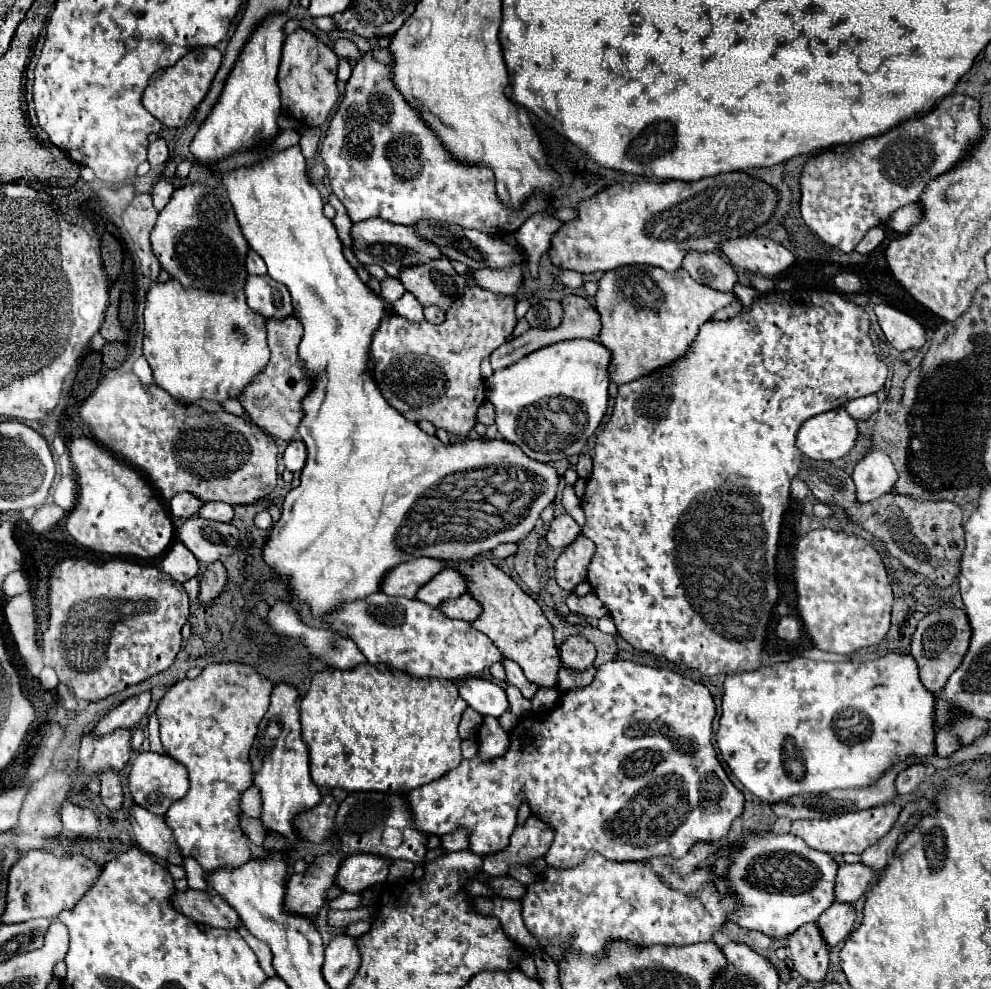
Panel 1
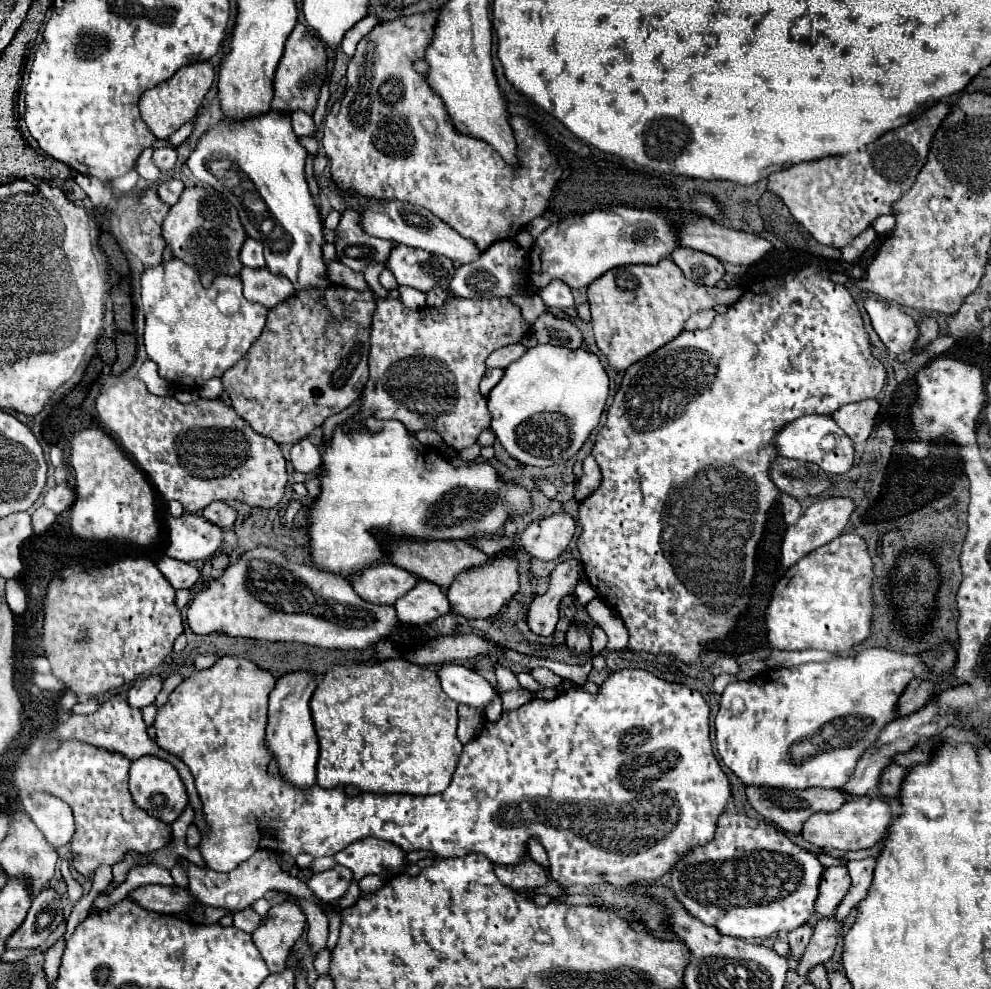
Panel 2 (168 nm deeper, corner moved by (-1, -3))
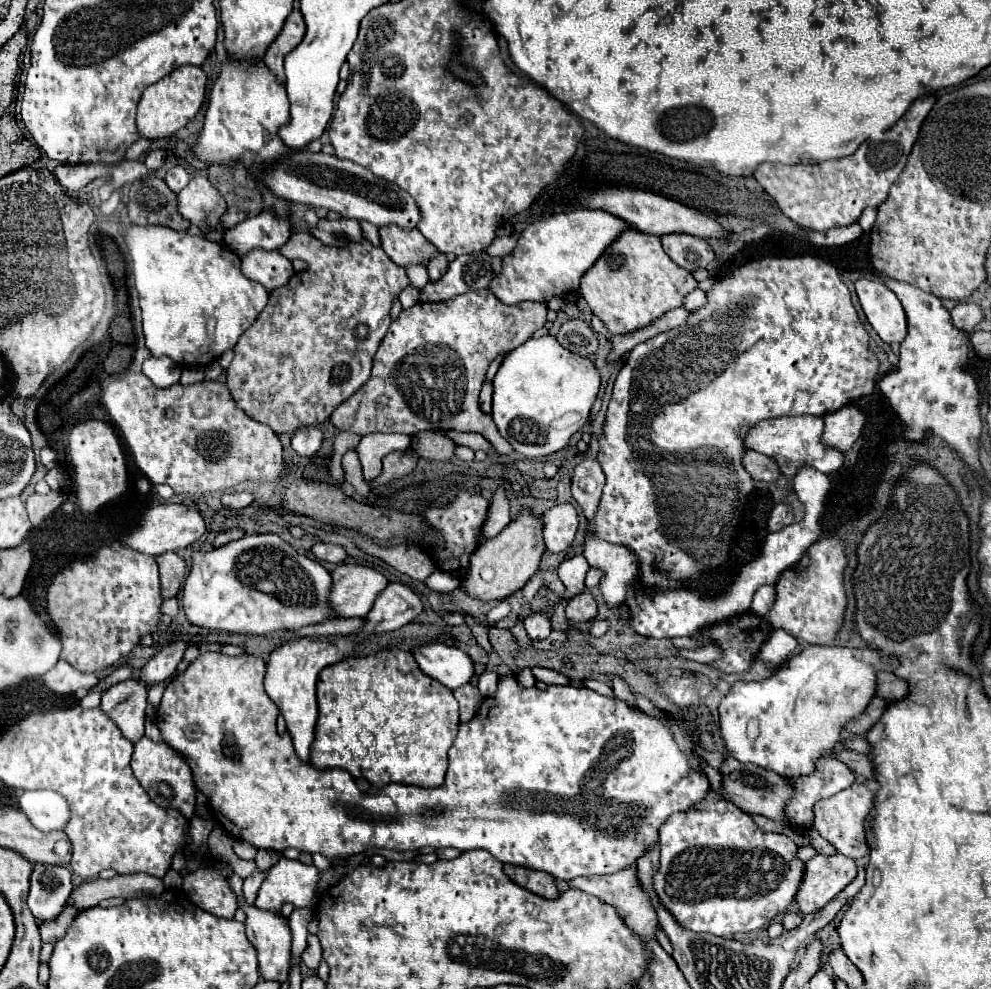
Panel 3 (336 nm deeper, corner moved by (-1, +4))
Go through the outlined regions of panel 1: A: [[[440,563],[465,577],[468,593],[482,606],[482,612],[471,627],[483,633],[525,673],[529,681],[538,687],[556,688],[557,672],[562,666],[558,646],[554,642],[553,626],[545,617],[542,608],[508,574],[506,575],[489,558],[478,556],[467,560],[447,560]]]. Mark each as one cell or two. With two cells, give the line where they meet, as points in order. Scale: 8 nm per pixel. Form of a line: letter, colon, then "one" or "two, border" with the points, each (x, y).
A: one

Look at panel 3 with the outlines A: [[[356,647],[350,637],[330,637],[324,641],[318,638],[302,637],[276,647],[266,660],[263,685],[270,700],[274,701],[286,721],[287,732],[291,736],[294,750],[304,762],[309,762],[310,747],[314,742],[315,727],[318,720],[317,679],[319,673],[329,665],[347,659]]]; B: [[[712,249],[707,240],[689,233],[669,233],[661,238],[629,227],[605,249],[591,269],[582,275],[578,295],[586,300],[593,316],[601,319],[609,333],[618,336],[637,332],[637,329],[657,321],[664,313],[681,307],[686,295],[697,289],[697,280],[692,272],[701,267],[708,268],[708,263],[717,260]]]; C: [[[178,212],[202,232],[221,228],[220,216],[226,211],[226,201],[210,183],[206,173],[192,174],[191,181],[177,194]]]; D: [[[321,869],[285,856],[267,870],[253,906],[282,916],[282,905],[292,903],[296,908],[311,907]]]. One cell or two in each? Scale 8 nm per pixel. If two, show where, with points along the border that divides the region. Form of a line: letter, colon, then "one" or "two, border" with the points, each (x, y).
A: one
B: two, border (660, 237), (659, 241), (663, 250), (678, 265), (691, 272)
C: one
D: one

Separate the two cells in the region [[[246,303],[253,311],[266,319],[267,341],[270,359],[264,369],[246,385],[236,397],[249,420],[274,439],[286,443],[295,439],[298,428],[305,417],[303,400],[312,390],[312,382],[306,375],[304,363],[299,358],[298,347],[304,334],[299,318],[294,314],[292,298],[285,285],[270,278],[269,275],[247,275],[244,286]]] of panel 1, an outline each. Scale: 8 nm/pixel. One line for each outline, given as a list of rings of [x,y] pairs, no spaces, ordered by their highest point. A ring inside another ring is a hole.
[[[247,275],[247,280],[244,286],[246,303],[253,311],[263,315],[268,319],[283,319],[284,317],[294,314],[292,298],[285,285],[278,283],[270,278],[269,275]]]
[[[295,314],[283,319],[266,320],[267,341],[270,359],[264,369],[246,385],[236,397],[241,403],[249,420],[268,433],[274,439],[286,443],[295,439],[298,428],[305,417],[303,400],[312,390],[312,382],[306,375],[304,363],[299,358],[298,347],[304,334],[304,328]]]

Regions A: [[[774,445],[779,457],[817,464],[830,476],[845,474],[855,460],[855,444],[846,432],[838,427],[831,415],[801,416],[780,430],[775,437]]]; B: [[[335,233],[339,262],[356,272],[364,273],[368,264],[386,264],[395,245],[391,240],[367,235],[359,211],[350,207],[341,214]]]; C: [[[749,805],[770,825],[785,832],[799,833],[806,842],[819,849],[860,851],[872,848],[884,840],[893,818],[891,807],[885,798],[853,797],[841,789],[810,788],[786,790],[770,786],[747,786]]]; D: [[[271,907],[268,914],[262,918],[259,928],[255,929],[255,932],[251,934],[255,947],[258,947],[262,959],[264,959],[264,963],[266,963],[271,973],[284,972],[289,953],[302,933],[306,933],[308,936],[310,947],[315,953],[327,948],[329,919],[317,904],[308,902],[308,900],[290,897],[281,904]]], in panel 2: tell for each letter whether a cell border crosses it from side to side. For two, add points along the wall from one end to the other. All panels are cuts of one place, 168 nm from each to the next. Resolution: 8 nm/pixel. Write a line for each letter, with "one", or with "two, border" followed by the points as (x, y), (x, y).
A: one
B: one
C: two, border (850, 799), (834, 811), (816, 812), (801, 826), (799, 832)
D: two, border (300, 900), (300, 906), (306, 919), (306, 932)

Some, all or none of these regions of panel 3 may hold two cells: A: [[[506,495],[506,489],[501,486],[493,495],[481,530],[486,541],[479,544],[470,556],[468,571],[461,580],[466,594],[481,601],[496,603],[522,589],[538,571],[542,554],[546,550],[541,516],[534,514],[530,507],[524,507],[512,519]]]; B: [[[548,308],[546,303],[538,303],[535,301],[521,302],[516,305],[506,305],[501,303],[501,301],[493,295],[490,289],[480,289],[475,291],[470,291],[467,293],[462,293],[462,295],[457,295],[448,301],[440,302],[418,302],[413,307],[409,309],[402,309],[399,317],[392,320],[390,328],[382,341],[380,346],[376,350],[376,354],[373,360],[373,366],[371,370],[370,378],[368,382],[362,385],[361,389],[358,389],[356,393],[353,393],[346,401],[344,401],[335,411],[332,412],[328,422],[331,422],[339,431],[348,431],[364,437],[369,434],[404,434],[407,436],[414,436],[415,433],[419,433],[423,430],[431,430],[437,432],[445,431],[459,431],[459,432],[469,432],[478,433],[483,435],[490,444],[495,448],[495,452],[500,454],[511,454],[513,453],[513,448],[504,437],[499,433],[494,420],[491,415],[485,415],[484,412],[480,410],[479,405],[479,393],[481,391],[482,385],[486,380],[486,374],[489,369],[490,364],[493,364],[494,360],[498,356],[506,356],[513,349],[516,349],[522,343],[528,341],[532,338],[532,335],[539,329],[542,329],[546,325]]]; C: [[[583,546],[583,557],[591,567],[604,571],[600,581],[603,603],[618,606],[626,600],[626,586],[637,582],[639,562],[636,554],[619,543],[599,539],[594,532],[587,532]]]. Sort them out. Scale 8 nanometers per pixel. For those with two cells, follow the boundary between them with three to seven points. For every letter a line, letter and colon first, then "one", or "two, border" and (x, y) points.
A: two, border (512, 520), (493, 537), (486, 539)
B: one
C: one

